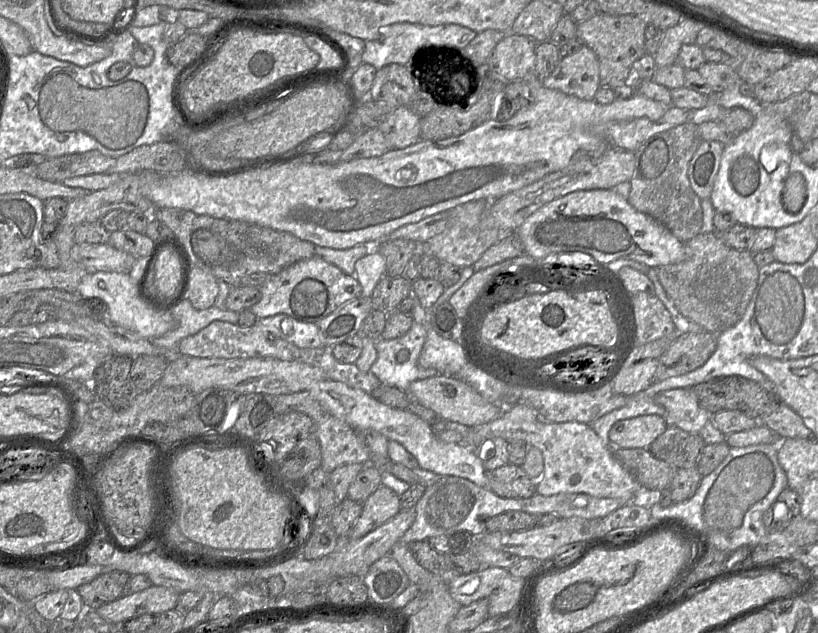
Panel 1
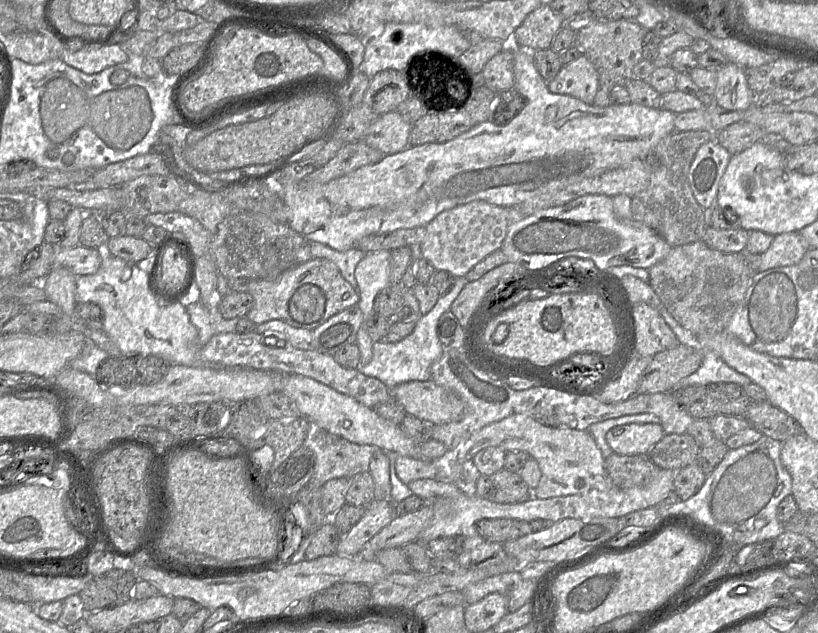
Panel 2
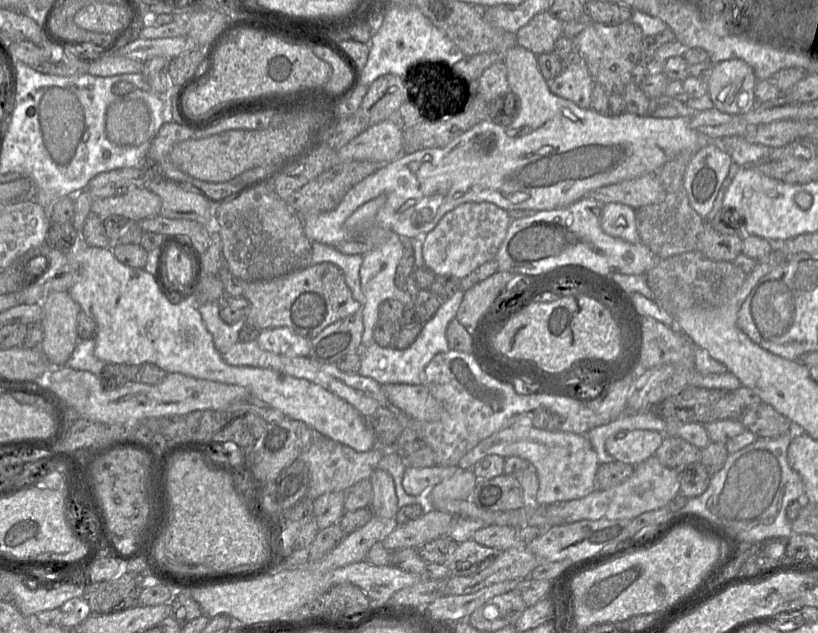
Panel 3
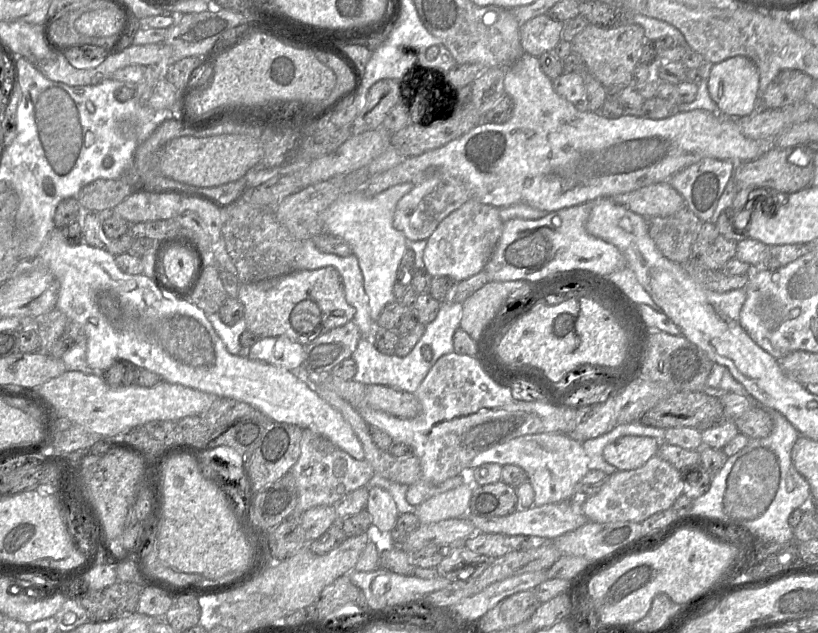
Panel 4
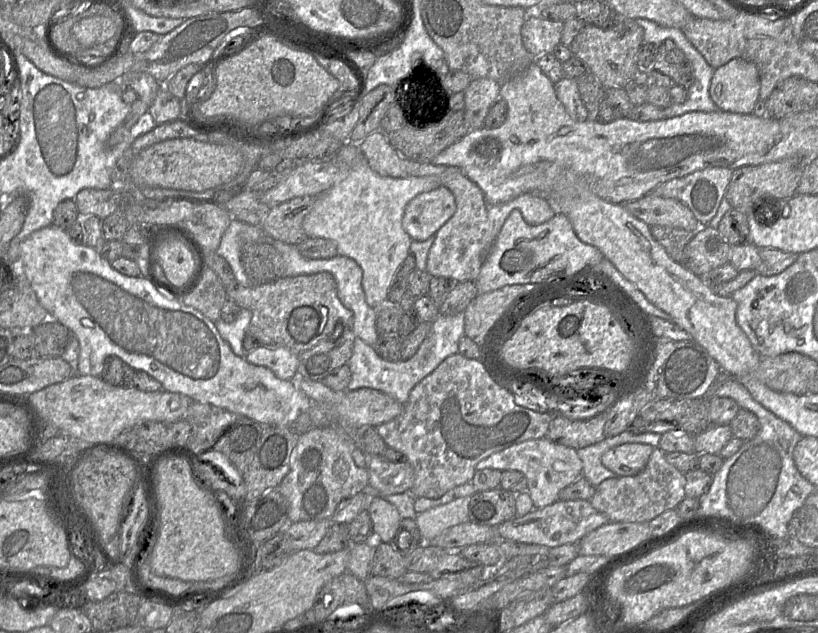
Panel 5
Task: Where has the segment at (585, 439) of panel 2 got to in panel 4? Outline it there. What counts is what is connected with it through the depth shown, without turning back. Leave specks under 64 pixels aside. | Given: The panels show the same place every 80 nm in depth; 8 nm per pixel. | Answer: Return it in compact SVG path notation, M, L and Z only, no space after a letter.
M564 433L528 434L514 438L475 456L468 470L487 463L501 466L512 464L523 468L535 491L535 506L571 499L575 495L577 483L589 471L589 458L584 452L582 442Z

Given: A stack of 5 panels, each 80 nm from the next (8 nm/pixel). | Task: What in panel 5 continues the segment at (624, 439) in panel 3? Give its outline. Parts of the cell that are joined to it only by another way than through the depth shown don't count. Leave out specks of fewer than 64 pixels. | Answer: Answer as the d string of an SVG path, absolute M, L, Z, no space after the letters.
M625 443L605 451L601 461L617 476L632 476L645 468L653 449L649 444Z

